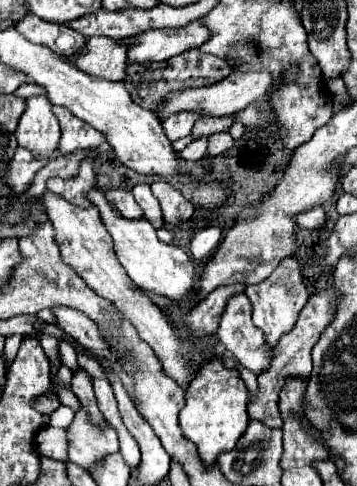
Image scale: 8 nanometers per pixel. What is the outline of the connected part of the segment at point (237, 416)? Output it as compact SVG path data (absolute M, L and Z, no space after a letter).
M204 363L186 389L186 405L180 411L180 429L186 439L198 447L198 455L206 467L212 467L220 453L228 453L248 427L246 405L250 395L236 371L226 371L222 363Z

